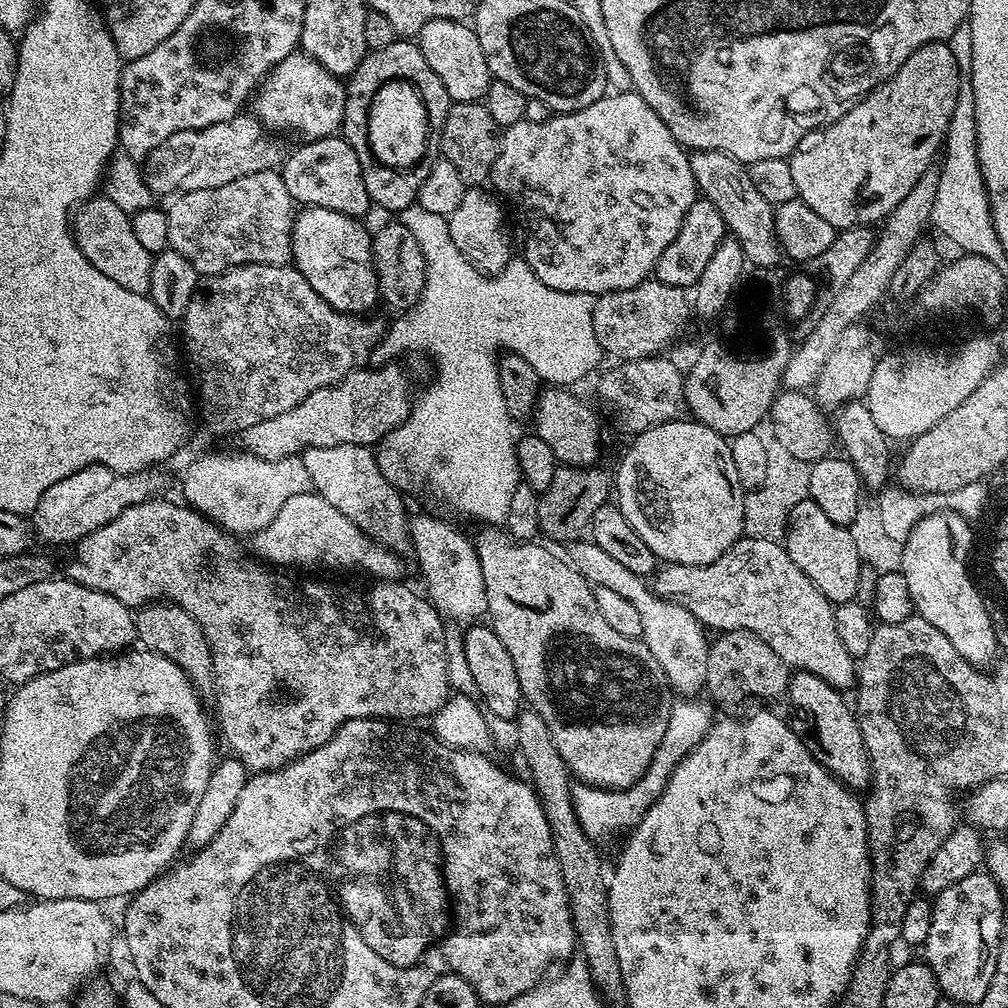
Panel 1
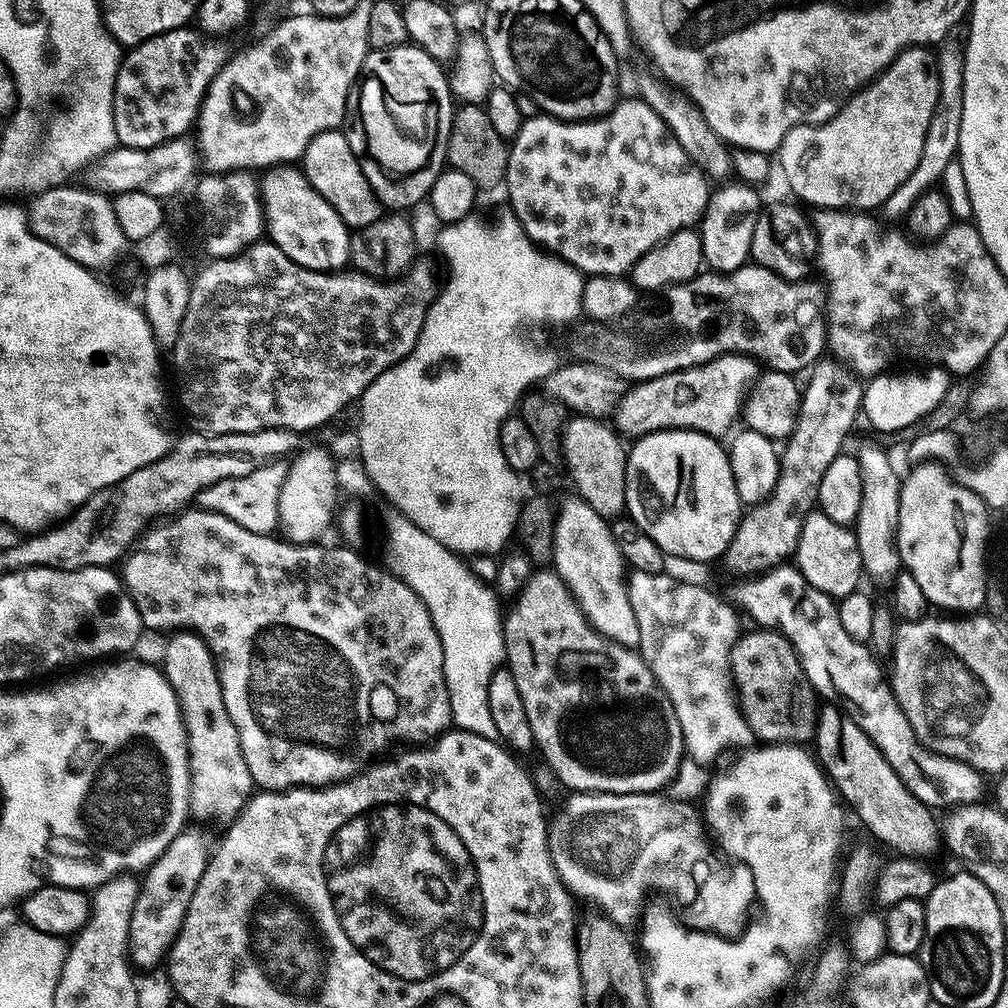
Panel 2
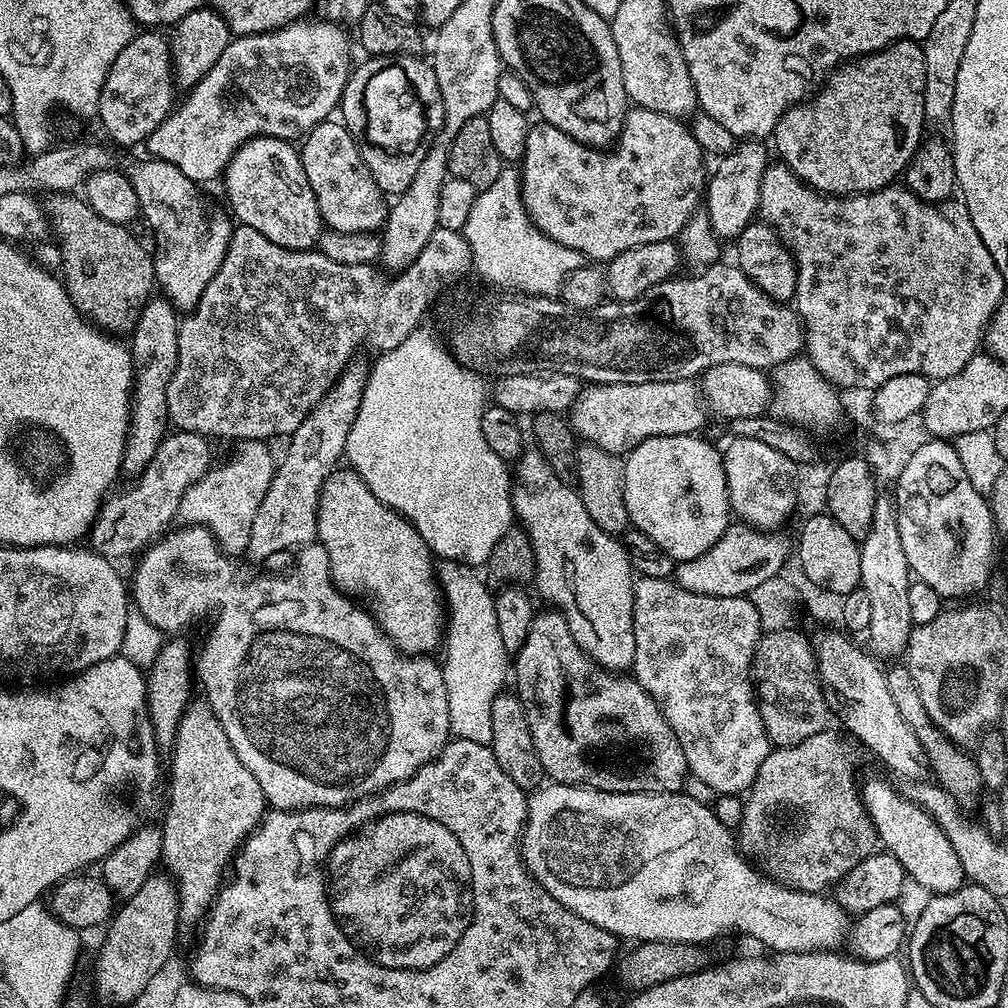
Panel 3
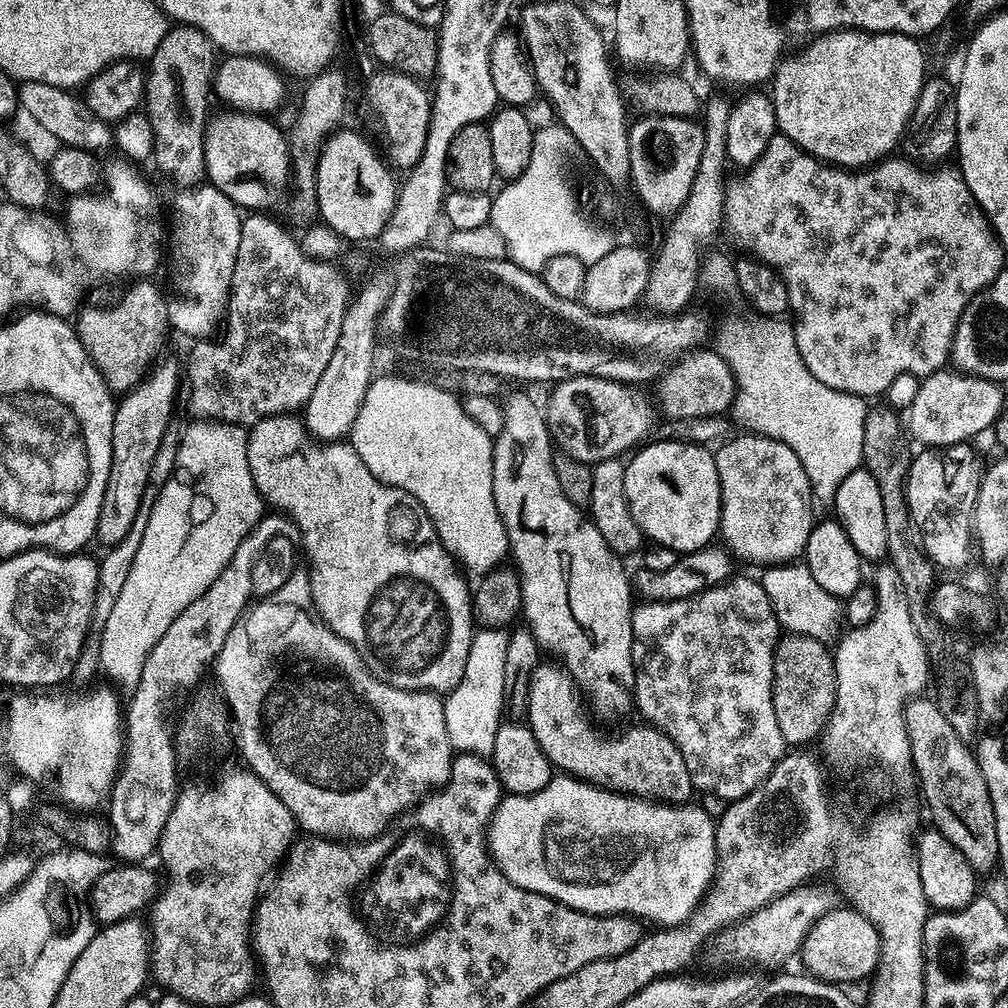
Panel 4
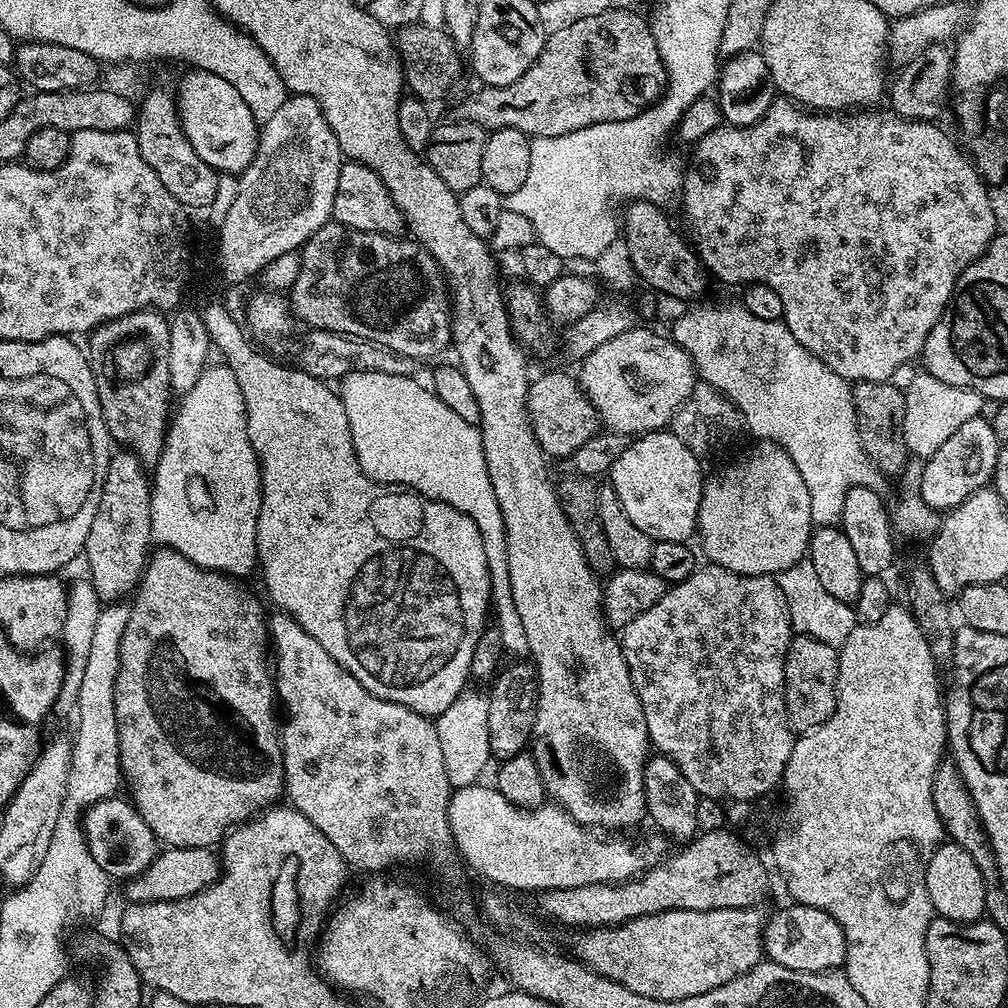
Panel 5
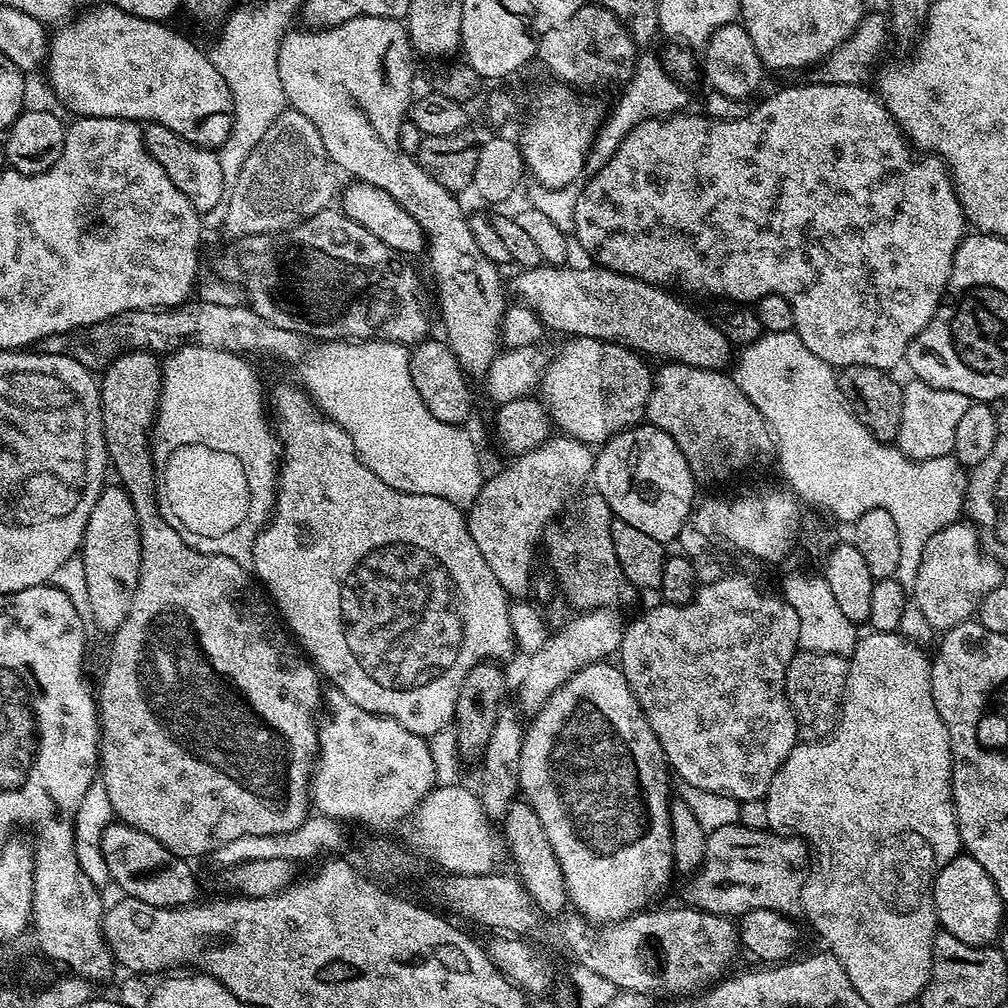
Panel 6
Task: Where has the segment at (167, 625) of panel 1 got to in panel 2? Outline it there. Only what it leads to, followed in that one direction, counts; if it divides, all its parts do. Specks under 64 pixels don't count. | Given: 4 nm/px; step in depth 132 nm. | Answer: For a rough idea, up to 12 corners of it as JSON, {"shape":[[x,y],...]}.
{"shape":[[176,630],[162,671],[184,715],[194,765],[190,812],[228,822],[246,803],[223,784],[240,750],[216,660]]}

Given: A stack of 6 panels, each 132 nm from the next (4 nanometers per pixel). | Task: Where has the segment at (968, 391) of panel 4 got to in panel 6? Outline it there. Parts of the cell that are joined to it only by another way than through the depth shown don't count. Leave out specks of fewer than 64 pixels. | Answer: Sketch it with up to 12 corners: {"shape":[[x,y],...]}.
{"shape":[[903,385],[895,447],[910,460],[953,455],[968,396]]}

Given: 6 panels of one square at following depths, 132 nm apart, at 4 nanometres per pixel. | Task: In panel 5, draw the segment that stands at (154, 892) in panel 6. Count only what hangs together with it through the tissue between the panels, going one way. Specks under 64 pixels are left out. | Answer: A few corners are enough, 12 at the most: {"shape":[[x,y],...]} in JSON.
{"shape":[[114,795],[82,823],[113,881],[142,874],[158,841],[135,804]]}

